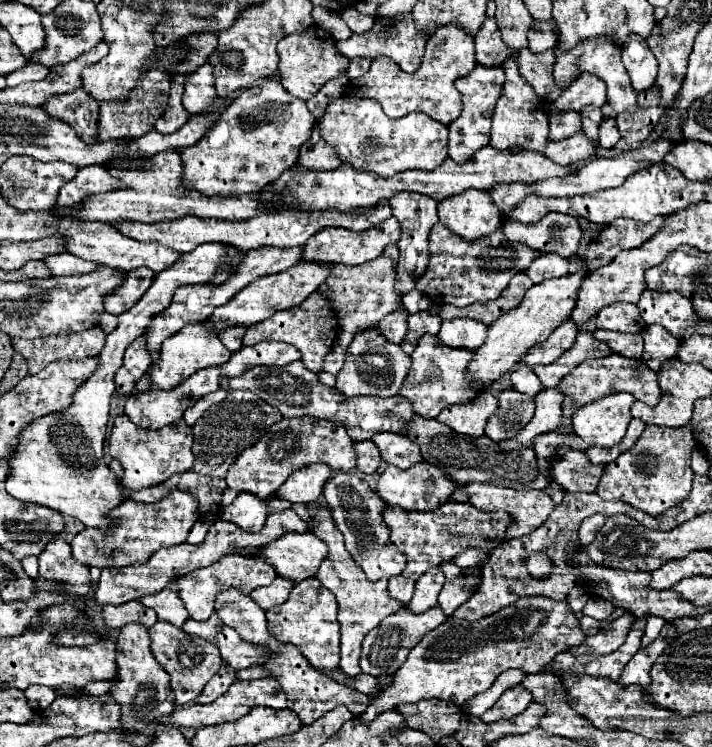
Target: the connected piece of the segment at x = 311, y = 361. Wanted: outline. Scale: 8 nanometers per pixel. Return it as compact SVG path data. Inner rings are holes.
M314 293L306 303L300 303L300 307L290 307L290 311L278 311L278 315L272 315L270 319L248 327L242 343L244 345L256 345L258 341L282 341L294 345L302 353L302 363L318 373L322 369L324 357L330 353L330 347L334 343L338 321L334 319L334 311L330 311L330 303L322 299L322 295Z

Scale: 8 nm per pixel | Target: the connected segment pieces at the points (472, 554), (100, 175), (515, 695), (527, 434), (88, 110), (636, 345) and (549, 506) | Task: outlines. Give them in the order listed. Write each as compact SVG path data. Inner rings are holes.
M466 549L460 555L454 557L454 563L460 563L462 567L474 567L474 565L484 565L488 561L488 553L482 553L478 549Z
M104 165L84 167L84 169L78 169L76 177L62 187L58 195L58 205L60 207L78 205L88 195L110 191L112 187L118 187L118 179L110 177Z
M510 687L508 691L502 693L502 697L494 703L494 717L496 719L514 719L516 715L520 715L528 705L532 703L532 695L530 691L526 691L524 687Z
M544 389L544 391L540 391L540 395L534 401L536 401L536 413L534 413L532 421L516 437L506 439L500 445L504 445L506 449L530 447L532 439L536 435L558 427L558 423L562 419L562 407L560 407L562 393L558 389Z
M76 89L72 93L52 97L44 105L50 115L70 123L86 143L94 143L94 131L98 123L98 101L90 99L86 91Z
M596 331L598 339L606 341L614 353L622 353L626 357L642 357L644 339L638 333L614 333L614 331Z
M468 483L466 491L468 491L468 497L470 497L470 503L476 509L480 509L480 511L506 511L512 517L512 523L506 529L506 539L530 535L534 529L538 529L548 519L548 515L556 507L552 497L544 489L540 489L540 491L536 491L536 489L514 491L514 489L498 487L498 485L492 485L492 483Z

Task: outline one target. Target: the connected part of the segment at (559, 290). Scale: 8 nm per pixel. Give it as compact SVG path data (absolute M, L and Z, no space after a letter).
M582 263L582 267L574 273L532 285L518 307L504 313L498 321L494 321L488 327L486 343L476 351L476 357L470 363L470 379L474 379L474 383L478 385L490 385L502 373L510 371L530 347L544 343L550 337L550 333L570 317L570 311L576 305L576 293L590 273L592 271L588 269L588 265Z

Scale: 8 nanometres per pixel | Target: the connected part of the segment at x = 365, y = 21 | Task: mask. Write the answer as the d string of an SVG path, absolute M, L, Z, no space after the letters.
M346 7L340 17L346 21L346 25L350 27L352 33L364 33L374 25L374 17L372 15L364 15L360 13L356 7Z

